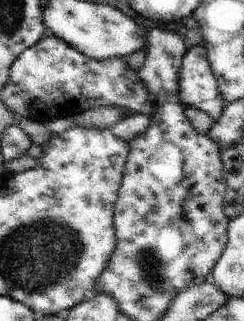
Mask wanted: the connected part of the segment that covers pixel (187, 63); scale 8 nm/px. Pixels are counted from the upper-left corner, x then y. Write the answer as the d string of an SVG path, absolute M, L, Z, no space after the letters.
M205 44L195 45L185 52L180 65L177 93L183 107L193 106L207 112L214 122L221 117L227 102L211 71Z

